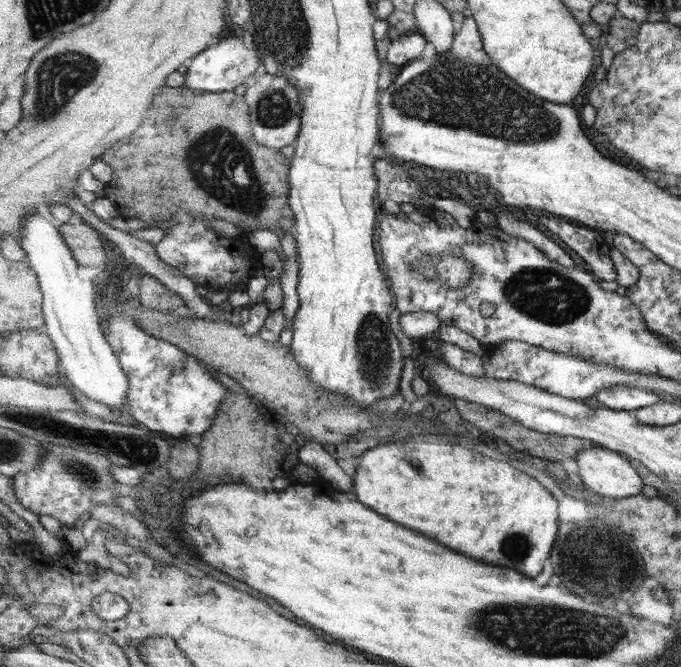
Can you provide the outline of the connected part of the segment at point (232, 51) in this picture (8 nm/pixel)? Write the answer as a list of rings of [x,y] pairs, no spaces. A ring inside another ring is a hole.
[[[244,32],[240,38],[237,36],[227,38],[210,46],[187,65],[183,86],[195,91],[217,93],[235,90],[237,86],[243,84],[245,78],[249,78],[262,64],[261,53],[254,46],[254,41],[249,32]]]

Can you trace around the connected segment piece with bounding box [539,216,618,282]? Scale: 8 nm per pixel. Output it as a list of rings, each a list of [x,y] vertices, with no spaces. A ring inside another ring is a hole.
[[[539,216],[539,224],[543,224],[550,233],[557,234],[571,250],[581,254],[581,258],[585,258],[585,262],[591,266],[590,272],[596,277],[616,282],[618,272],[611,259],[611,252],[615,248],[614,236],[549,216]]]

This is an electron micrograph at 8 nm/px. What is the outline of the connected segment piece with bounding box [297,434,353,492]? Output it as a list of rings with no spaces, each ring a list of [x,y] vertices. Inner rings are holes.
[[[304,438],[304,445],[297,449],[297,457],[303,464],[317,470],[319,476],[340,491],[347,492],[353,488],[353,477],[345,474],[318,442],[309,442]]]

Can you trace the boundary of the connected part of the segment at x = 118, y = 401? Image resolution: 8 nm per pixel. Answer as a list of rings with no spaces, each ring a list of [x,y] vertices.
[[[37,211],[24,217],[20,236],[22,248],[27,254],[27,261],[37,271],[45,298],[43,310],[47,316],[47,334],[59,348],[59,360],[66,383],[87,398],[109,407],[115,414],[126,411],[130,380],[114,351],[115,343],[101,328],[97,309],[98,294],[93,284],[79,278],[79,262],[57,227],[47,222]]]

